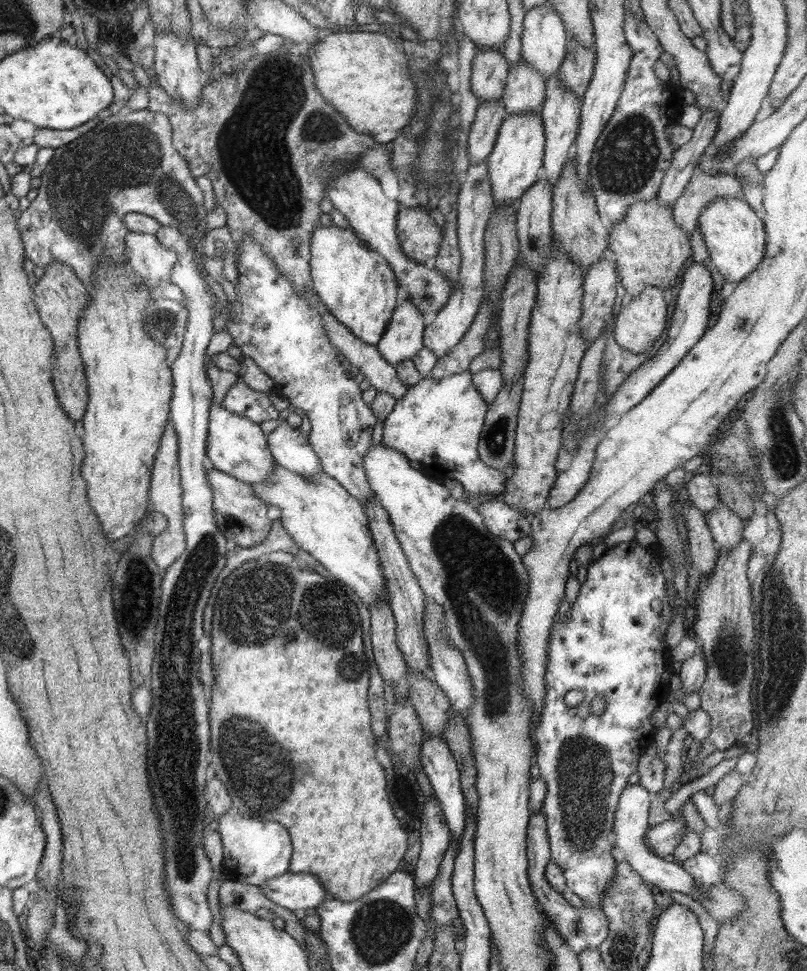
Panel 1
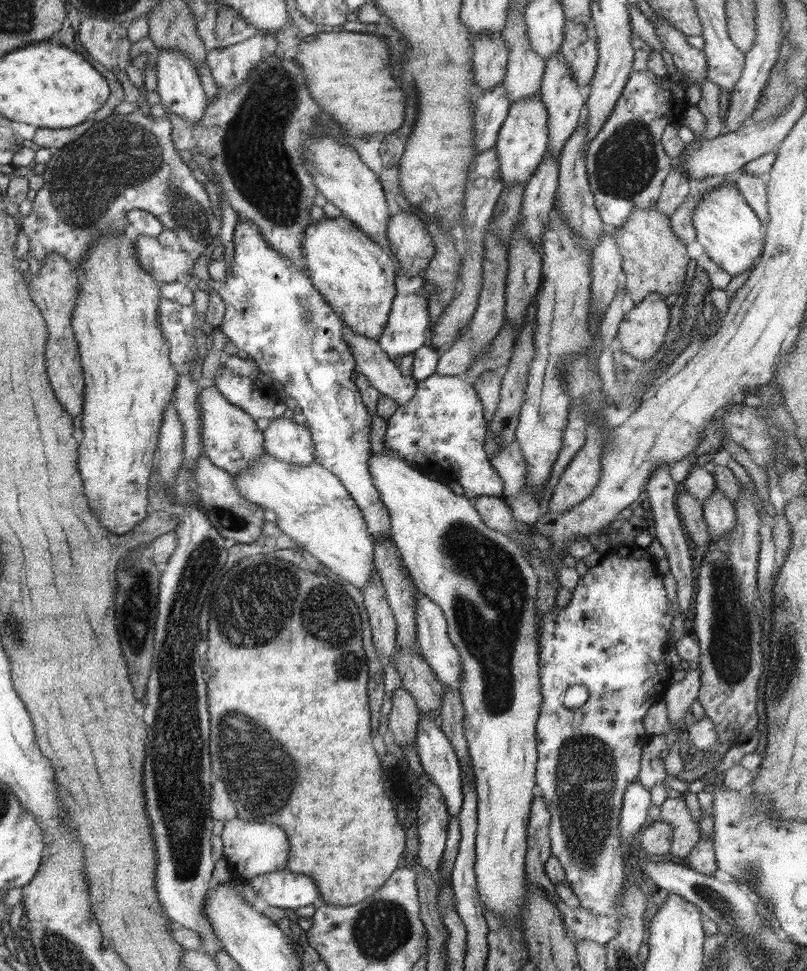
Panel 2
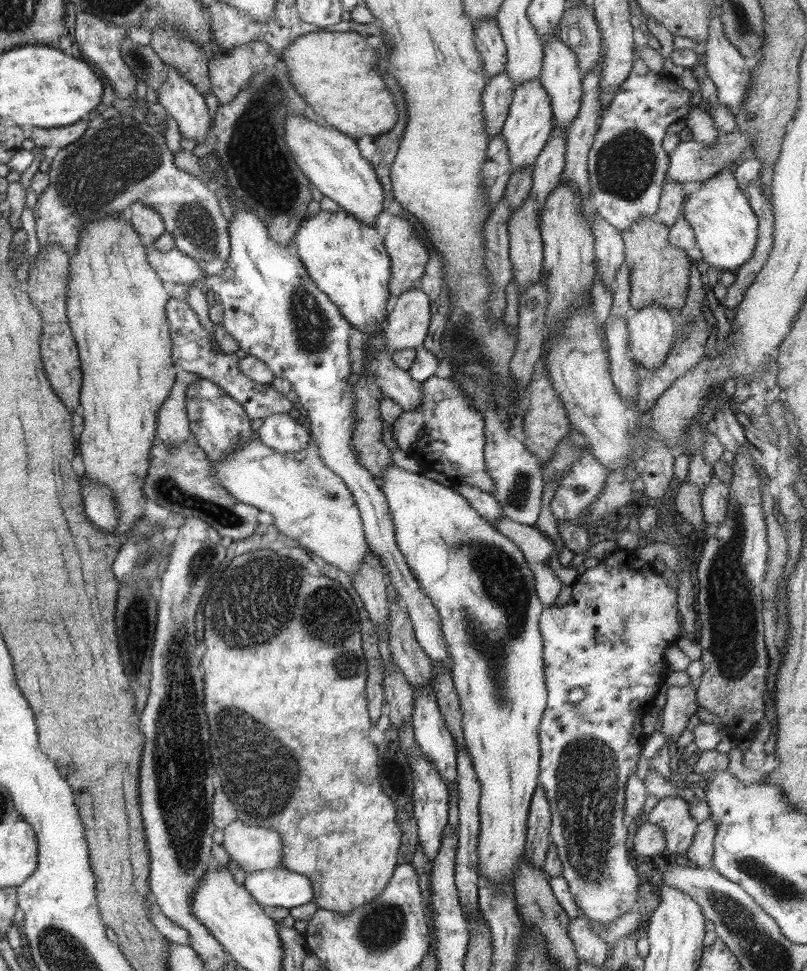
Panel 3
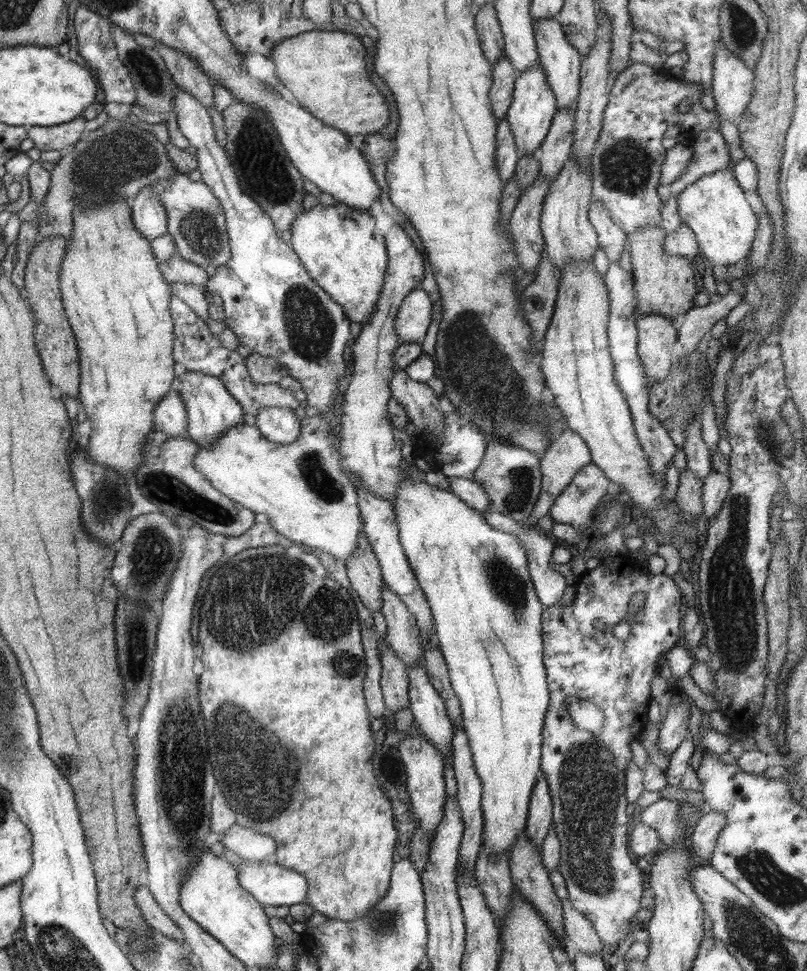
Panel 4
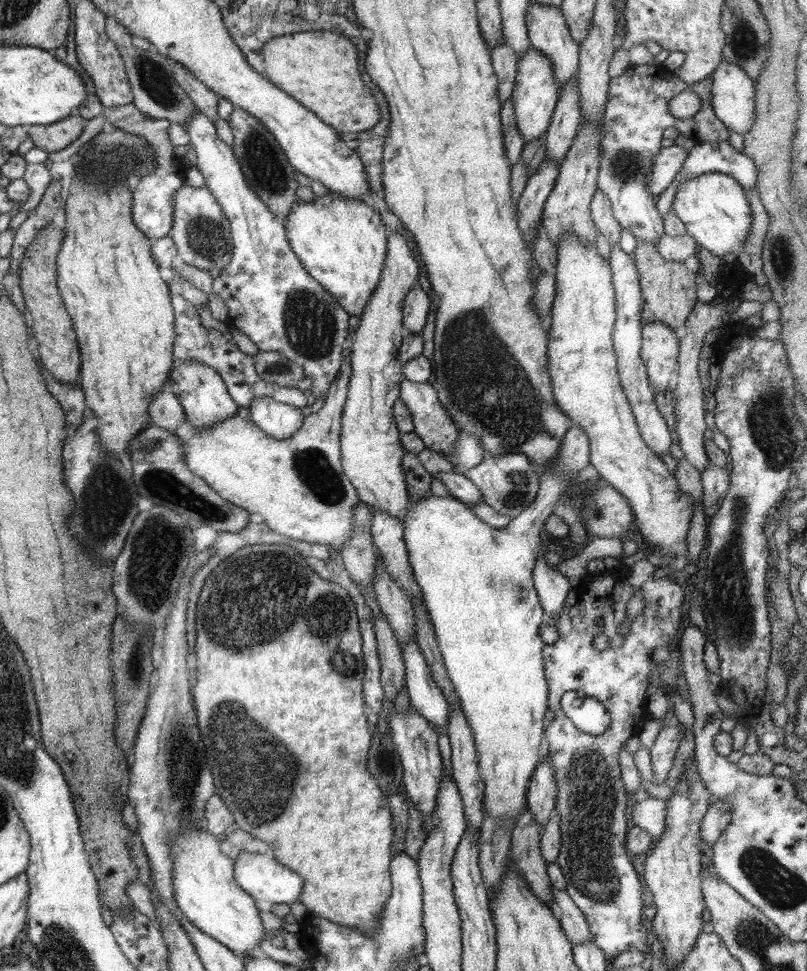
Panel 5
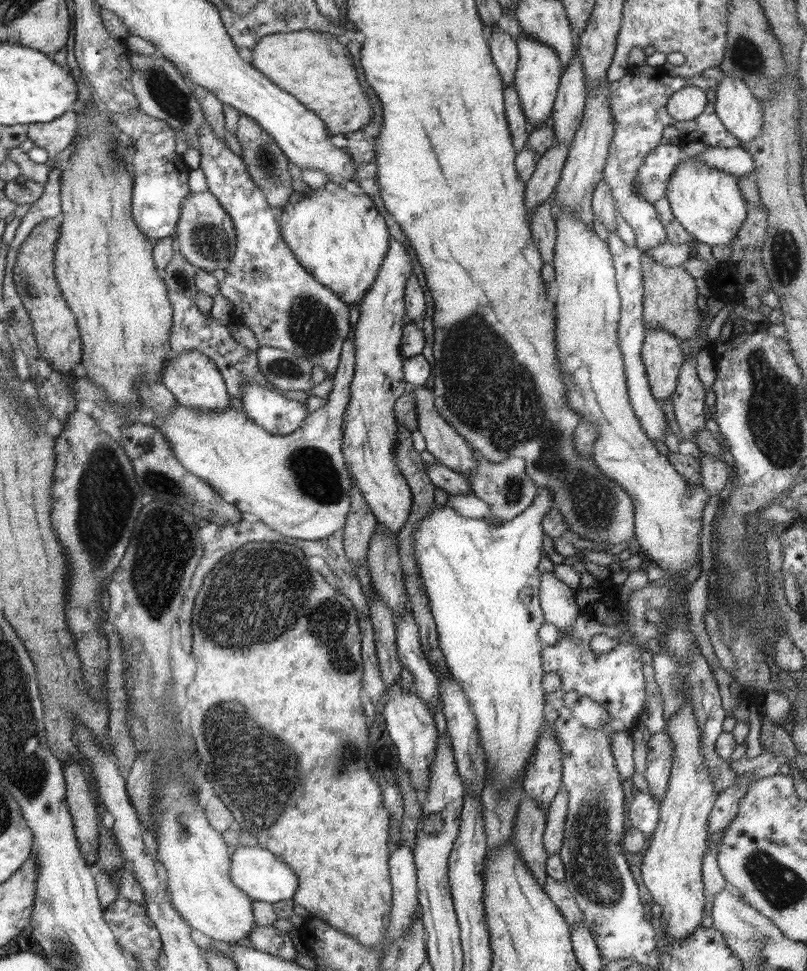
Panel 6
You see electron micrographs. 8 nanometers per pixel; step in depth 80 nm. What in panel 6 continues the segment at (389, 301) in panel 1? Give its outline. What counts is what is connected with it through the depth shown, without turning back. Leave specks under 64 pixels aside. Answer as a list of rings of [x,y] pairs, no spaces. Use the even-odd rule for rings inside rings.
[[[328,181],[322,188],[308,187],[303,193],[294,192],[284,204],[279,227],[284,242],[297,256],[306,271],[326,288],[330,288],[346,306],[358,305],[376,282],[380,265],[389,249],[391,238],[384,217],[375,202],[366,194],[353,194],[344,183]]]

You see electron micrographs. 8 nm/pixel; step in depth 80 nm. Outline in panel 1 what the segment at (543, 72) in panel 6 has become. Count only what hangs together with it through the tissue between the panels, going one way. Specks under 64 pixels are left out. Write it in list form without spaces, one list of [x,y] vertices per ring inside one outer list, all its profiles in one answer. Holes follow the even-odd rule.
[[[541,112],[505,117],[499,128],[494,148],[487,158],[496,207],[518,204],[519,196],[528,192],[542,175],[544,153],[545,128]]]

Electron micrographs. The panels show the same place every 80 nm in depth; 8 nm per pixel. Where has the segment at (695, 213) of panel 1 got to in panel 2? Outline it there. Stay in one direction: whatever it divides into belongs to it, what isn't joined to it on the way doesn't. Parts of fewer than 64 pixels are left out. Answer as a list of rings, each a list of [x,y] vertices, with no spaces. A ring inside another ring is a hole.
[[[705,179],[698,181],[697,184],[692,184],[692,186],[699,186],[699,189],[692,189],[687,194],[686,200],[682,206],[676,212],[673,212],[670,216],[670,226],[674,231],[674,234],[684,243],[690,244],[696,239],[696,231],[692,224],[692,211],[695,209],[696,201],[704,196],[704,193],[711,191],[716,185],[721,185],[722,183],[729,183],[729,181],[724,181],[723,179]]]

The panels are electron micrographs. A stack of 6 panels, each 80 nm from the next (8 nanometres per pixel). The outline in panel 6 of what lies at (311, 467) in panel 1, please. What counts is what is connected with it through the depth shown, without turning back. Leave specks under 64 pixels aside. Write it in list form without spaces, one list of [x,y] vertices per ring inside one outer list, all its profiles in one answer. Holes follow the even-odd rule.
[[[246,383],[241,388],[241,401],[246,416],[273,435],[292,434],[304,425],[309,414],[306,403],[292,400],[276,387],[267,387],[258,383]]]

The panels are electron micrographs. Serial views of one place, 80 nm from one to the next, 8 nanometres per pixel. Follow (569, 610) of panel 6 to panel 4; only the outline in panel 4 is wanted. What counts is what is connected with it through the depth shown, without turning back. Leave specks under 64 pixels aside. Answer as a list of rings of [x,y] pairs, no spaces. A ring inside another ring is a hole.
[[[492,509],[484,511],[483,517],[488,524],[492,525],[492,528],[502,532],[515,534],[527,548],[526,556],[528,556],[529,573],[535,588],[535,593],[538,595],[542,606],[548,608],[560,604],[560,598],[562,598],[562,594],[564,594],[564,590],[566,590],[567,586],[566,577],[552,569],[552,552],[555,549],[555,546],[550,541],[549,537],[537,532],[534,528],[523,526],[511,516],[493,511]]]

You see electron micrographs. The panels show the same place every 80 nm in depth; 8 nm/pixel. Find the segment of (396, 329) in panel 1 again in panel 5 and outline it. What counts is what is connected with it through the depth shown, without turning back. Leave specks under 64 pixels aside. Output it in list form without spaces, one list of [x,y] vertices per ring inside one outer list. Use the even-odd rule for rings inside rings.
[[[414,284],[406,295],[402,308],[402,324],[404,324],[406,334],[421,336],[422,329],[428,322],[427,316],[431,306],[430,298],[420,284]]]

